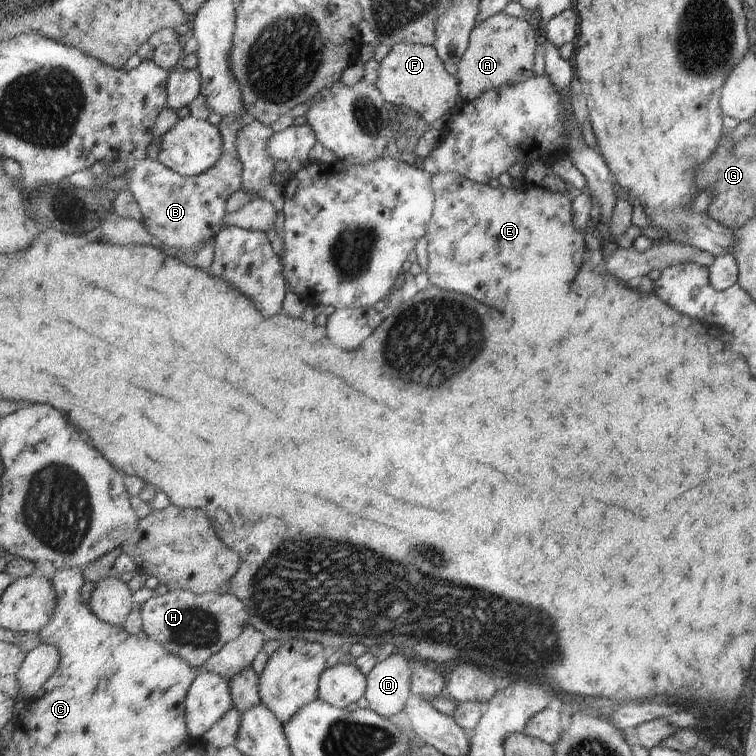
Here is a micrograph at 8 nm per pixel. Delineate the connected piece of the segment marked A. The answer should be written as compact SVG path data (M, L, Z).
M499 13L478 24L473 29L470 45L458 64L457 79L462 102L474 101L484 92L530 79L535 70L535 52L535 30L522 16L513 17Z

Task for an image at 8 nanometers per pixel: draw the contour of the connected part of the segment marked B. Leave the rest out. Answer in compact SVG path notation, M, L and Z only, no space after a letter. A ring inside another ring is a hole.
M223 117L219 124L224 138L224 151L210 171L186 177L159 160L145 158L123 174L129 190L135 195L141 207L147 230L161 239L163 244L182 251L190 251L201 240L213 238L222 229L221 222L227 214L227 200L243 188L243 162L237 153L240 132L253 122L254 118Z

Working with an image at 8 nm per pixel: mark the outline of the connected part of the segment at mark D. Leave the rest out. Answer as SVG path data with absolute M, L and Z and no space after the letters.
M389 655L367 675L366 700L368 706L385 718L404 712L412 695L413 669L411 656Z

